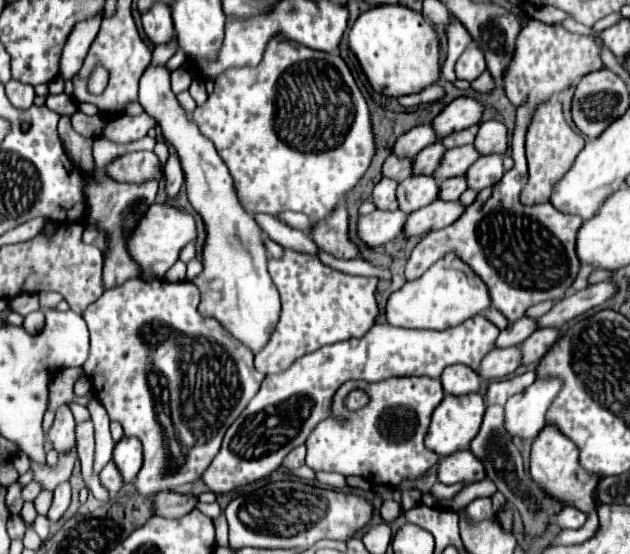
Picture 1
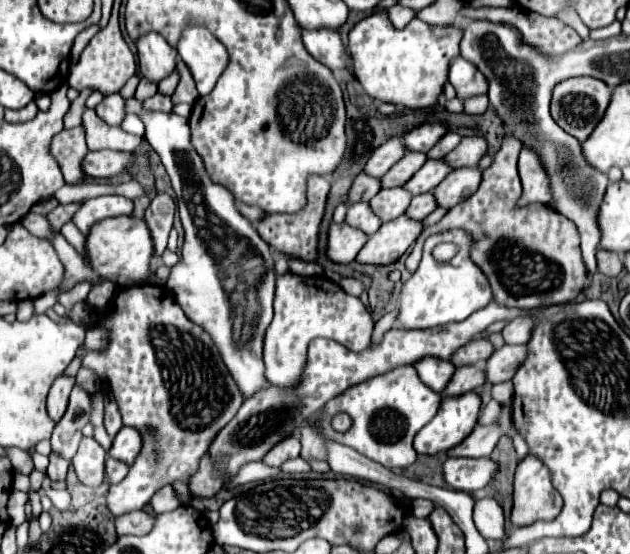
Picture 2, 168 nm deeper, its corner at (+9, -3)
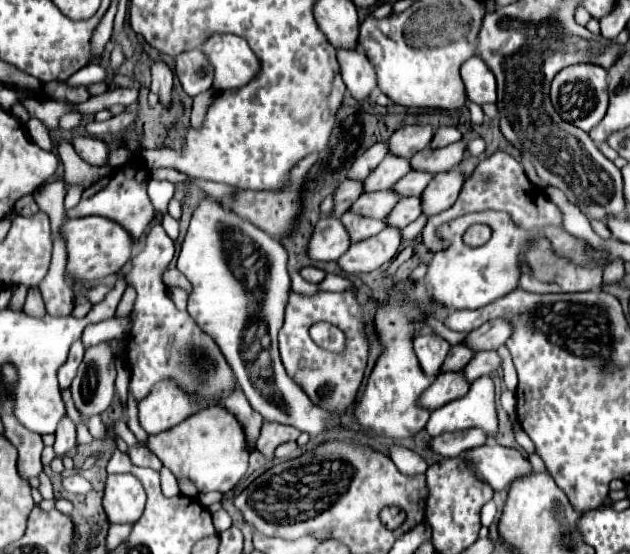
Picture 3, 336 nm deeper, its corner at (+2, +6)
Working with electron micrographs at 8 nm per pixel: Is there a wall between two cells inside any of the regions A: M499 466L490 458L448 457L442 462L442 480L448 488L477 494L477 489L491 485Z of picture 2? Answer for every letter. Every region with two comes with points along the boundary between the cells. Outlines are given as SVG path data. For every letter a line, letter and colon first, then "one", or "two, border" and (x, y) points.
A: one

